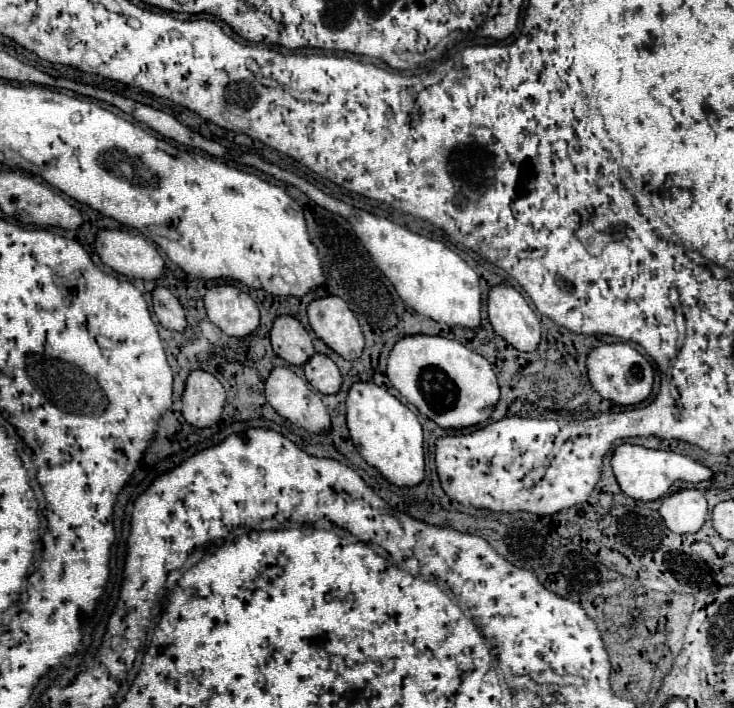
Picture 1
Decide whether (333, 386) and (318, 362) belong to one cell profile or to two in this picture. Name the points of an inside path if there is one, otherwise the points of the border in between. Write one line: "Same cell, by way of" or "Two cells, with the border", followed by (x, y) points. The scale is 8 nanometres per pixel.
Same cell, by way of (328, 374)

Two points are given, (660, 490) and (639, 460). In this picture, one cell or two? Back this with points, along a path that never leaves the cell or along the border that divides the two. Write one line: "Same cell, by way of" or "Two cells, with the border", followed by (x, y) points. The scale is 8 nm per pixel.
Same cell, by way of (654, 474)

